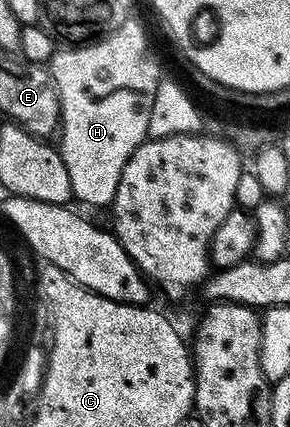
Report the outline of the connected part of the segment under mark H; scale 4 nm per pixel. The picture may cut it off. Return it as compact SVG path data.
M133 18L125 19L116 32L83 46L68 46L57 51L50 61L52 81L60 96L60 127L58 151L64 160L66 174L70 174L72 195L84 204L111 205L122 170L139 144L149 139L148 123L150 106L154 106L154 94L162 79L160 68L148 49L148 36L144 28Z

